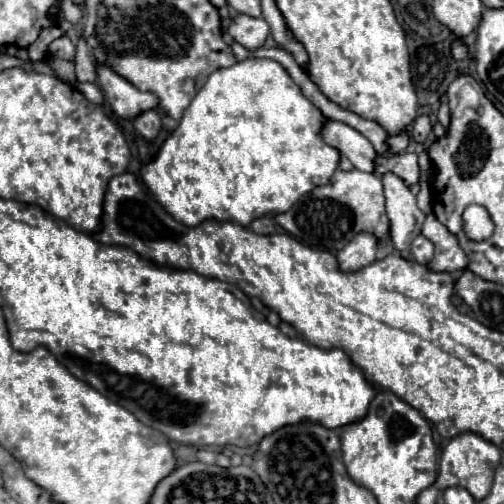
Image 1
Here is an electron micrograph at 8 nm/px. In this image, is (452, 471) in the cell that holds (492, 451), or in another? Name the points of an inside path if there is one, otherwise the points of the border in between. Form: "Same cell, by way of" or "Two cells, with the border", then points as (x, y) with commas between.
Same cell, by way of (469, 438), (456, 454), (453, 471)

